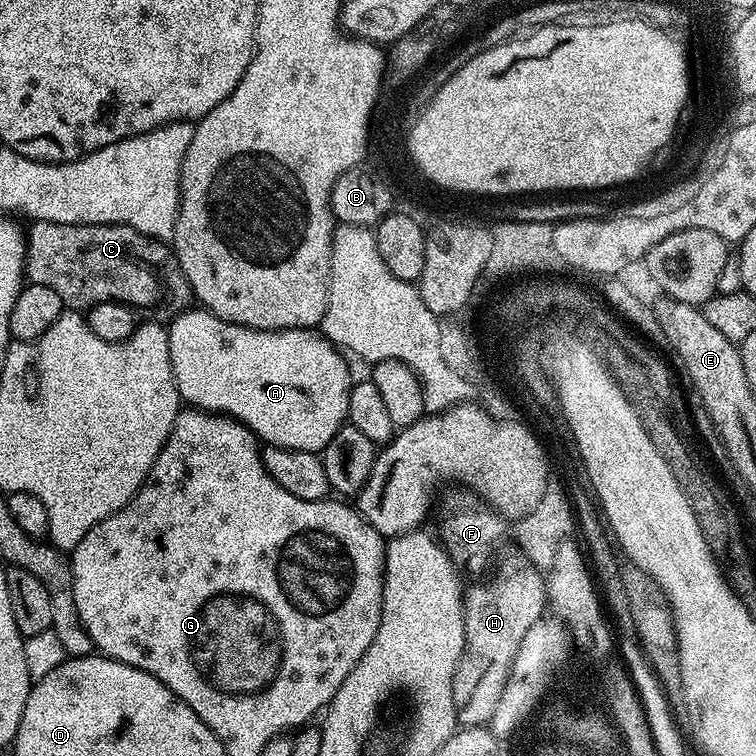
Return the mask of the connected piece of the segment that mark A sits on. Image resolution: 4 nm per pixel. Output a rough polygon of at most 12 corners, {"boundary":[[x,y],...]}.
{"boundary":[[189,307],[167,325],[185,405],[323,453],[348,419],[345,353]]}

